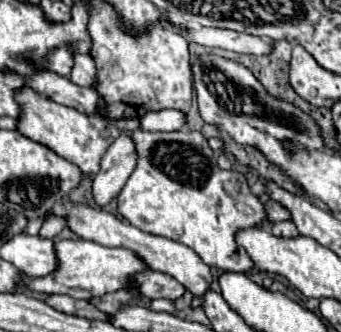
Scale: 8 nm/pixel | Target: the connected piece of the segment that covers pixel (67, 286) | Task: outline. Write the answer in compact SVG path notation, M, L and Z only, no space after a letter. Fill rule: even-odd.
M58 240L54 242L56 252L56 270L42 278L32 278L22 274L22 282L18 288L26 288L32 292L46 292L46 294L68 294L72 298L90 300L96 296L104 296L106 292L116 292L126 286L126 280L134 272L142 272L142 260L134 256L134 252L126 248L108 248L98 242L90 240Z

